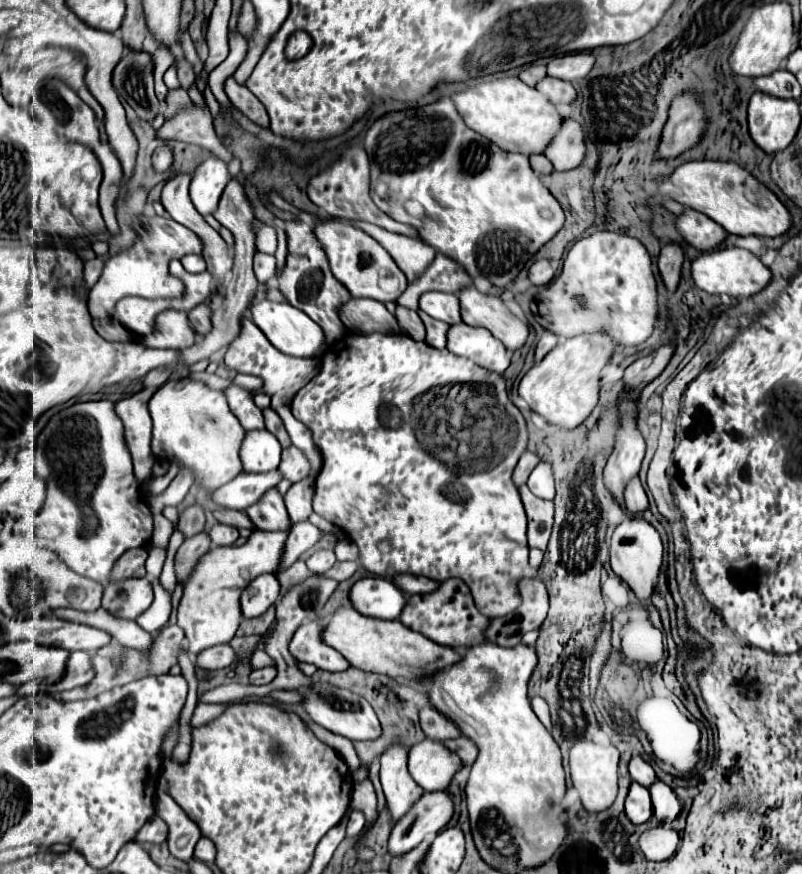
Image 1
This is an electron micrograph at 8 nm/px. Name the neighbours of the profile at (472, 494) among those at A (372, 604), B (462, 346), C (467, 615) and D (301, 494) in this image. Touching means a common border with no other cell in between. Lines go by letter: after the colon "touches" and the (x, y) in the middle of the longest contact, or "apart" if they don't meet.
A: touches (380, 576)
B: touches (467, 358)
C: touches (470, 593)
D: touches (313, 494)

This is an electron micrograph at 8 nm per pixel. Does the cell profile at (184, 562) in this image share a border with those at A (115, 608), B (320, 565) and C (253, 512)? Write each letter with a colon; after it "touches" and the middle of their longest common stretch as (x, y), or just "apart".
A: apart
B: apart
C: apart

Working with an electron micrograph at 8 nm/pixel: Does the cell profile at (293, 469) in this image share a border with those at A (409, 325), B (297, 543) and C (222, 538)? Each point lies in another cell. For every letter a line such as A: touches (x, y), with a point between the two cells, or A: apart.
A: apart
B: apart
C: apart

